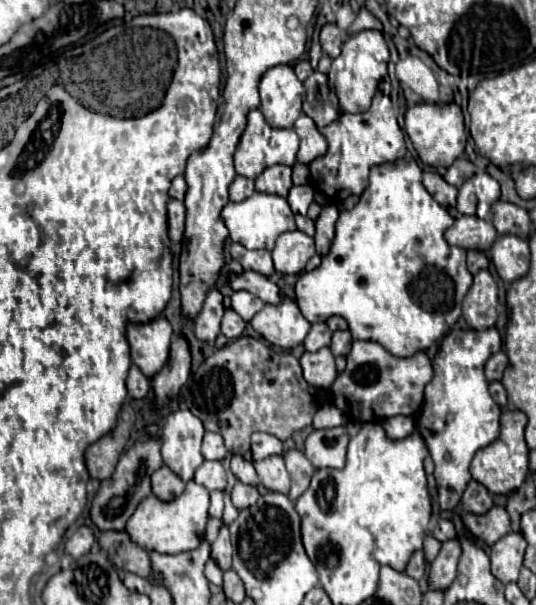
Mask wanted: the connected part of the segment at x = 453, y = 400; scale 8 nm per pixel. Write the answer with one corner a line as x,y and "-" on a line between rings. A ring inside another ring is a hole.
452,328
442,340
440,350
433,360
434,378
430,380
430,384
426,384
426,390
424,390
424,404
422,404
422,412
418,418
418,428
422,428
422,430
418,430
418,432
434,460
434,478
438,484
438,496
440,496
442,510
452,512
458,508
458,504
462,500
462,492
466,490
466,484
472,480
470,462
472,462
474,454
478,450
490,446
500,436
500,414
502,412
500,412
500,406
494,404
489,393
489,382
484,376
486,360
492,356
492,352
498,352
500,346
502,346
502,340
500,340
500,334
496,328
488,328
482,332

